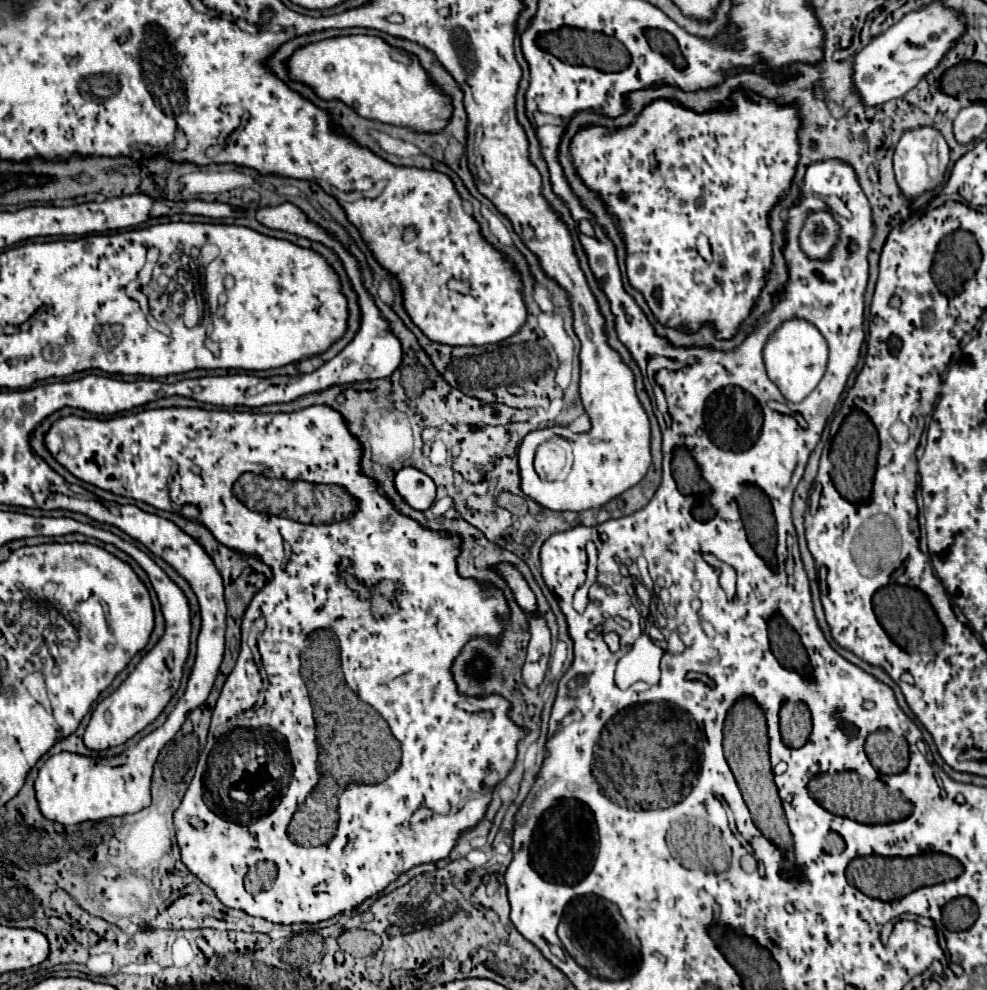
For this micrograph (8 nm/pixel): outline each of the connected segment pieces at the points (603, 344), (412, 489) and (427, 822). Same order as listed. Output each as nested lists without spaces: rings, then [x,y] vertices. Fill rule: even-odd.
[[[591,308],[587,316],[573,316],[573,326],[581,340],[581,400],[593,426],[587,434],[567,434],[565,426],[529,432],[519,448],[519,468],[521,490],[525,496],[549,510],[581,512],[603,506],[611,498],[633,488],[647,474],[651,466],[651,424],[637,398],[633,370],[607,342],[605,318],[599,308]],[[559,434],[575,448],[575,460],[569,478],[561,482],[547,482],[541,480],[533,468],[535,450],[541,442]]]
[[[415,468],[399,470],[395,486],[397,492],[417,510],[427,510],[435,500],[435,482]]]
[[[321,404],[291,414],[159,408],[109,420],[67,416],[51,426],[45,436],[45,444],[57,462],[61,462],[73,476],[103,490],[179,514],[183,514],[181,510],[185,506],[197,506],[199,514],[189,516],[191,520],[205,524],[211,534],[227,548],[249,556],[259,556],[273,570],[273,580],[255,594],[255,600],[249,602],[243,614],[241,652],[233,672],[225,680],[211,718],[209,732],[213,734],[213,742],[207,742],[197,774],[189,784],[181,806],[175,810],[181,860],[191,874],[213,888],[221,904],[277,924],[329,920],[383,892],[393,880],[399,878],[399,874],[407,872],[409,868],[447,858],[457,844],[457,838],[483,820],[491,802],[491,792],[515,766],[517,744],[523,740],[523,736],[527,736],[527,730],[519,728],[507,716],[511,704],[507,704],[503,696],[485,696],[483,700],[459,696],[455,680],[451,680],[451,660],[455,660],[459,648],[463,648],[463,644],[473,637],[490,636],[494,640],[498,639],[503,632],[502,621],[511,612],[509,604],[497,586],[489,584],[487,588],[481,588],[475,578],[459,576],[457,556],[461,554],[461,536],[447,530],[429,530],[417,520],[399,514],[393,502],[381,494],[377,480],[361,472],[363,448],[349,432],[347,420],[343,420],[337,410]],[[67,438],[75,438],[79,442],[79,452],[75,456],[69,456],[63,448]],[[195,466],[201,466],[201,476],[191,472]],[[243,472],[263,472],[265,476],[307,480],[315,484],[339,484],[359,500],[359,510],[343,522],[325,526],[301,524],[289,518],[261,514],[249,510],[233,492],[233,484],[243,476]],[[343,558],[350,559],[348,573],[356,575],[364,586],[372,587],[379,580],[401,582],[401,592],[397,594],[399,612],[375,618],[369,604],[372,600],[357,598],[357,594],[351,592],[345,578],[339,574],[337,566]],[[317,628],[329,628],[337,634],[341,642],[341,666],[349,688],[387,720],[393,736],[401,742],[403,758],[401,768],[381,784],[349,784],[345,790],[341,790],[339,826],[337,820],[323,822],[323,818],[317,818],[317,814],[309,812],[309,836],[293,836],[291,842],[287,836],[289,820],[321,778],[317,772],[313,707],[308,689],[299,674],[305,640]],[[239,768],[277,768],[277,772],[273,770],[267,776],[265,788],[269,796],[259,800],[261,806],[249,808],[249,800],[243,800],[241,804],[229,804],[233,798],[231,792],[225,790],[225,784],[235,786],[233,774]]]

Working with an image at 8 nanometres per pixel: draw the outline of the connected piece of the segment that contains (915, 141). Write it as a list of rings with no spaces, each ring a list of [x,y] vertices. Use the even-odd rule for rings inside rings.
[[[929,126],[905,132],[897,143],[893,154],[895,178],[901,192],[911,200],[921,196],[923,192],[935,188],[943,180],[947,164],[949,164],[949,146],[947,146],[945,138],[941,136],[941,132],[935,128],[929,128]],[[933,152],[935,152],[935,162],[937,162],[935,164],[937,166],[935,176],[931,176],[931,166],[929,166],[929,154],[933,154]]]

